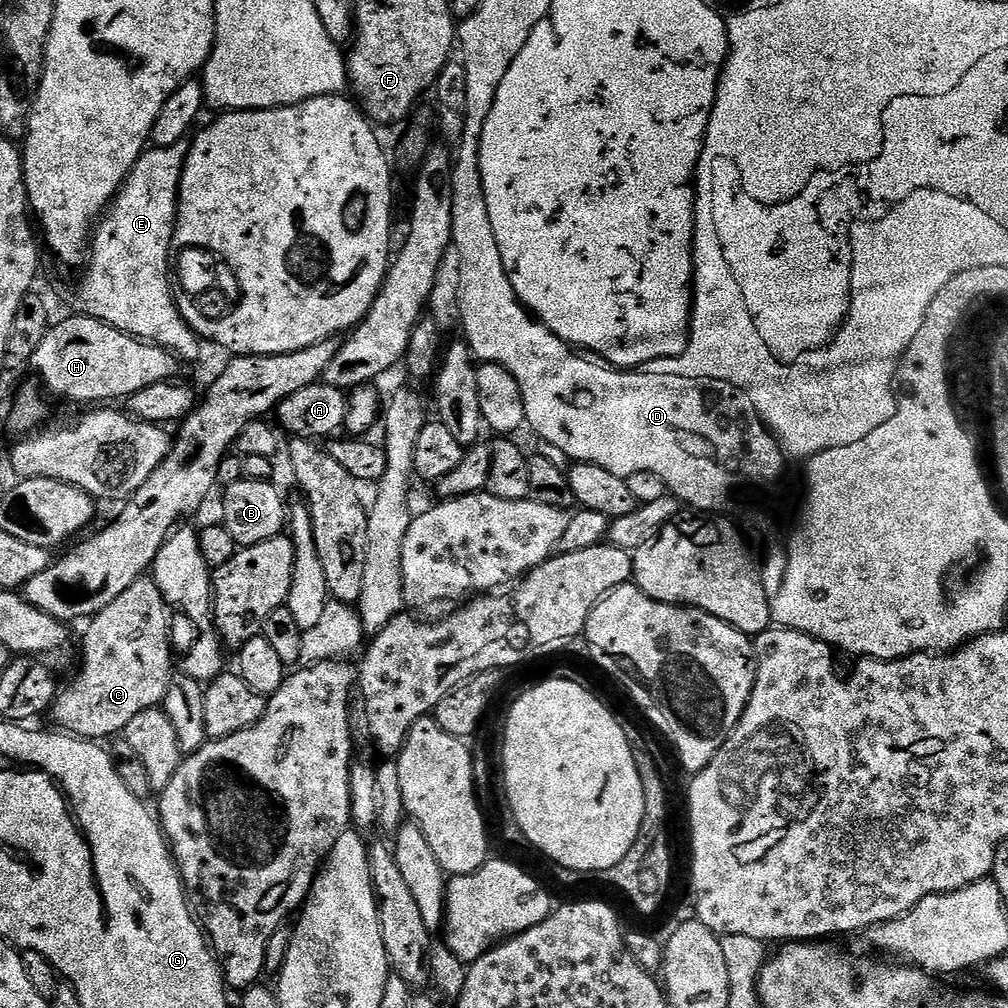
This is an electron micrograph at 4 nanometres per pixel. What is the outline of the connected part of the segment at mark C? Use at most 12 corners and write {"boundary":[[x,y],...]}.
{"boundary":[[141,578],[87,621],[50,709],[100,742],[163,705],[168,611]]}

